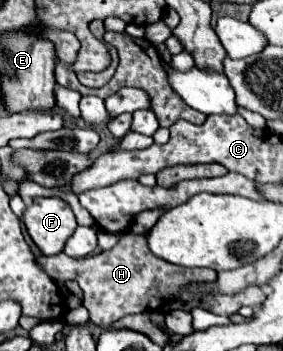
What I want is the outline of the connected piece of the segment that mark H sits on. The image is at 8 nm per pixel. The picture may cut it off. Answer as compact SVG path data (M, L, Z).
M126 233L112 249L100 251L96 255L88 255L82 259L72 259L64 253L58 253L54 257L36 257L36 263L58 283L64 285L66 279L76 279L84 291L82 305L90 313L90 321L98 327L106 325L110 327L114 321L130 315L140 313L148 309L162 307L164 301L180 301L180 309L190 311L192 307L204 307L216 315L230 315L236 313L242 305L258 305L266 299L262 287L250 287L236 295L208 295L208 293L190 293L186 289L188 283L194 281L214 281L216 271L212 269L182 269L178 265L170 265L168 261L162 261L160 257L154 257L150 249L146 247L144 235Z

